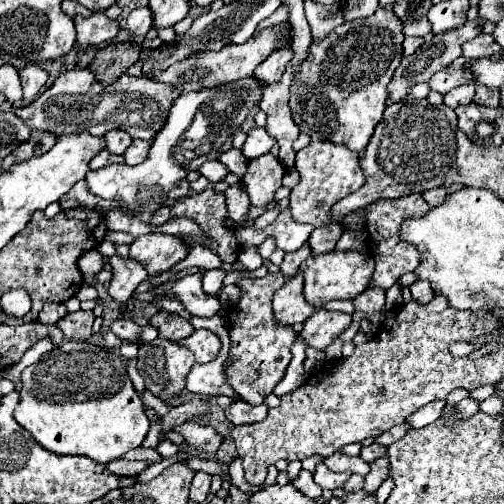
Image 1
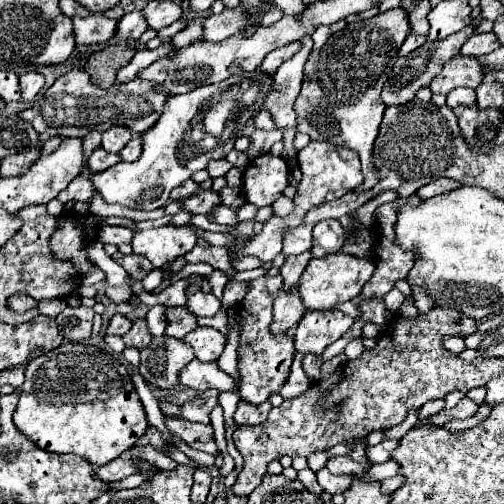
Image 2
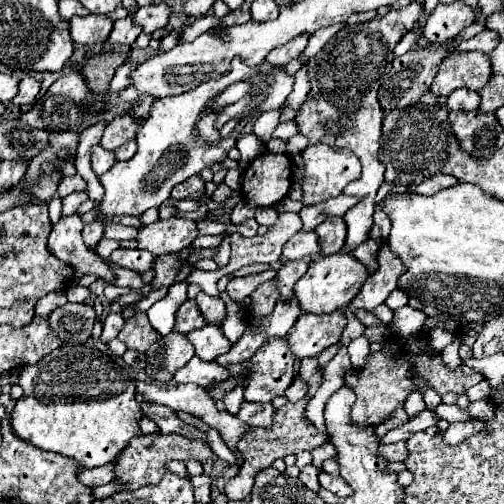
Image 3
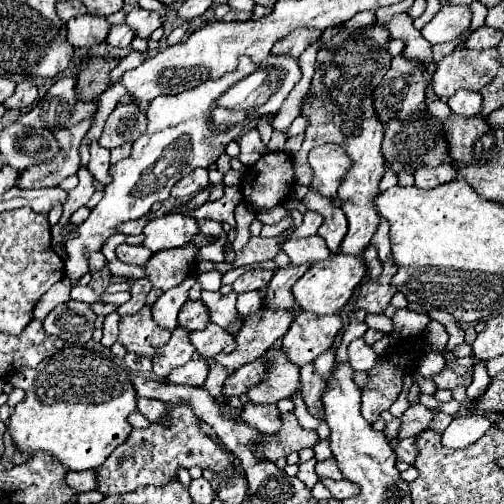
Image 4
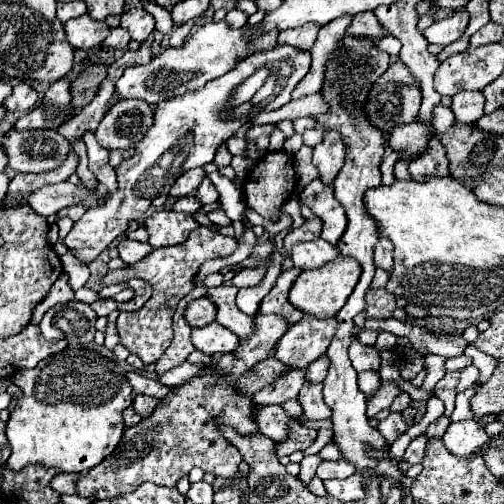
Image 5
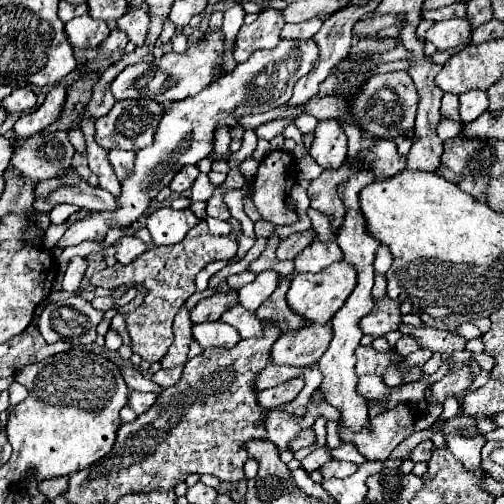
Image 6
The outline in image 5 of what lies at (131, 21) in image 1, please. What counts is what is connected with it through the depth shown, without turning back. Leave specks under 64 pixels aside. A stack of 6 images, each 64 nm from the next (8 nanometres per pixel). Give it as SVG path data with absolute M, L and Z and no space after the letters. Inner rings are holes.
M112 28L110 30L110 36L104 40L106 46L112 46L112 48L120 48L120 50L126 50L128 48L128 42L130 42L130 34L124 30L124 28Z

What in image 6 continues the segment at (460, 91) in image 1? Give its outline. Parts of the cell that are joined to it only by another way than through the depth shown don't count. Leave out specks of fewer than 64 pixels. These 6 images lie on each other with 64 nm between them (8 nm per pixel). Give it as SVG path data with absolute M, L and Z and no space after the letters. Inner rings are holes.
M468 90L460 94L460 120L462 124L468 124L476 120L488 106L488 94L484 90Z

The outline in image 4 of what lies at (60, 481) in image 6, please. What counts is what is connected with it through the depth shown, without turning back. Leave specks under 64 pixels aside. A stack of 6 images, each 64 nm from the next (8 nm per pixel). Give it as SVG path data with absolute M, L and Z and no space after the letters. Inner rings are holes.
M82 470L82 472L70 472L68 484L76 488L78 492L88 492L98 486L98 470Z

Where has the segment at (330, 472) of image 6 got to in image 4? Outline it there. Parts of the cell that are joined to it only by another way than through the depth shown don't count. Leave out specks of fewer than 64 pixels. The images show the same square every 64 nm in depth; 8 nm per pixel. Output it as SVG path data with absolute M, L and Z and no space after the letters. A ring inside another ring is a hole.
M324 460L324 462L318 462L316 464L316 474L320 478L332 478L332 480L342 480L340 476L340 470L336 468L336 460Z

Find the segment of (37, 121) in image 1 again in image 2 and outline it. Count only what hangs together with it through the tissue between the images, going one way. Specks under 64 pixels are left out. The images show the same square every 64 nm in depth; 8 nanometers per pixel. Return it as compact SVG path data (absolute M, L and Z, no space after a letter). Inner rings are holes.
M70 70L60 76L46 92L44 92L44 110L42 102L36 102L32 108L22 110L20 118L30 122L36 132L52 138L52 136L86 136L88 132L106 132L110 126L126 126L136 134L146 134L160 118L162 106L168 94L164 94L158 86L134 78L122 84L114 84L108 90L92 84L90 74L86 70Z

